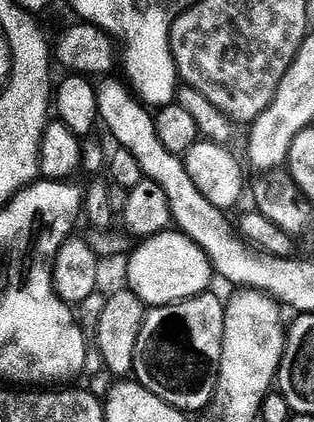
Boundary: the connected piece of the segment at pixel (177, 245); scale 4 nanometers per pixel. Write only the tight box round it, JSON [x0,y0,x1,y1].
[127,229,210,307]

